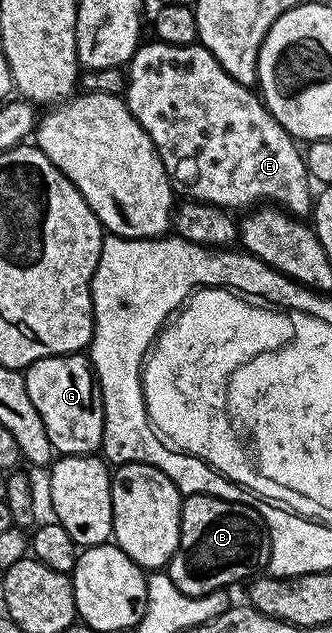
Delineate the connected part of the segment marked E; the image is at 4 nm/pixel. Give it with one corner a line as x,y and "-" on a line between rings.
151,39
148,45
146,42
136,49
125,66
125,74
125,100
129,111
153,139
172,186
179,188
180,185
191,192
188,194
194,200
228,211
247,211
260,203
270,203
300,219
312,212
313,181
296,138
277,123
260,94
252,86
237,83
203,45
174,45

